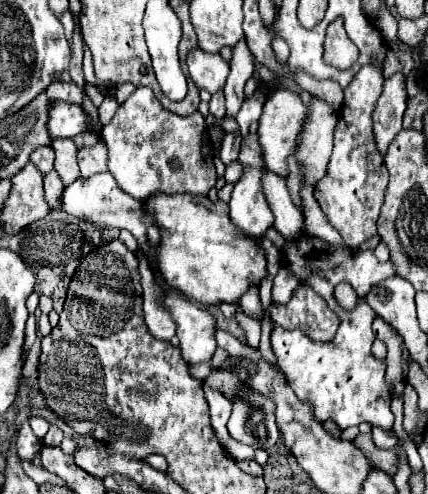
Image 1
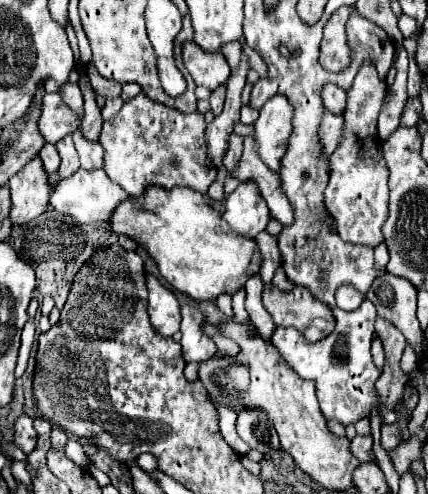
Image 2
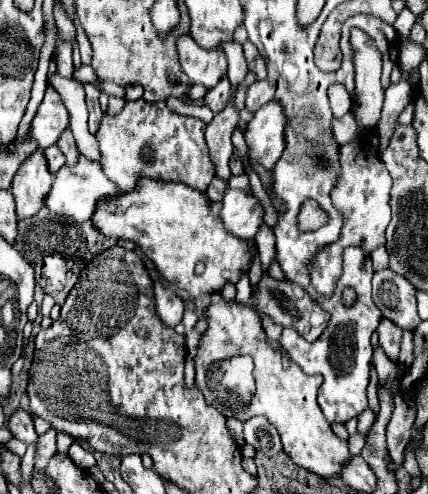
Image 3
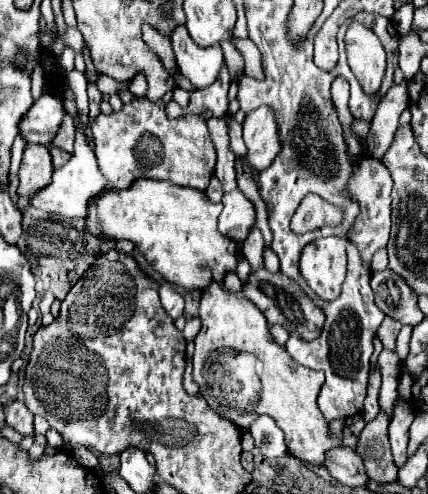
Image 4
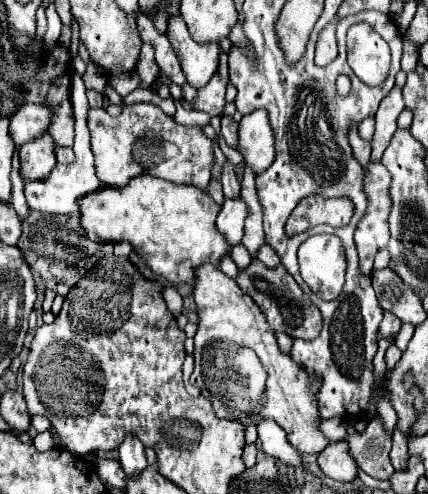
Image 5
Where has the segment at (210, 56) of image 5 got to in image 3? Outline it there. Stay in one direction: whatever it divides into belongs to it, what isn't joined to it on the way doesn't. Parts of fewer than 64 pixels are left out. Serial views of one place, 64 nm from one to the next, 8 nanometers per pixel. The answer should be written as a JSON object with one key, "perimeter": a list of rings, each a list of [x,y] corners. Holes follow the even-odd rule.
{"perimeter":[[[184,34],[184,36],[178,36],[176,50],[178,50],[178,60],[182,66],[182,72],[194,84],[212,88],[226,74],[226,56],[224,56],[222,48],[204,50],[204,48],[196,46],[196,42],[188,34]]]}

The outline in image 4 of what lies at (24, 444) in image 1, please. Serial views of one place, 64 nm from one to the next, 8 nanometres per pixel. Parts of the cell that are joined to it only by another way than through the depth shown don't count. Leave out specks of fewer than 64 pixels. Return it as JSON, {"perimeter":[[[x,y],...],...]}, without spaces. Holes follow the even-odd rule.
{"perimeter":[[[12,400],[4,406],[4,416],[6,416],[6,424],[12,426],[14,430],[18,430],[20,434],[28,436],[34,432],[32,426],[32,412],[24,406],[22,400]]]}

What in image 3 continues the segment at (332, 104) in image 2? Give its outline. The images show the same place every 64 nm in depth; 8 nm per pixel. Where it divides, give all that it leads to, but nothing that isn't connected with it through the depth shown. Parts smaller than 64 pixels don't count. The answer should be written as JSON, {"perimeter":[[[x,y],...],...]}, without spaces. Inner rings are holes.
{"perimeter":[[[332,84],[328,88],[328,98],[330,98],[330,106],[332,106],[332,112],[336,118],[342,118],[350,112],[352,108],[352,100],[350,100],[350,94],[346,90],[344,84]]]}

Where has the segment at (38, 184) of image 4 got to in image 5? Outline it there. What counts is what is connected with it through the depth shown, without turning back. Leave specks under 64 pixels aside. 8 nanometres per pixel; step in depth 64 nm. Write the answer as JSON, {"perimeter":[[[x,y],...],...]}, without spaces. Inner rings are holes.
{"perimeter":[[[48,132],[42,134],[42,138],[30,140],[20,146],[20,166],[24,176],[30,180],[40,180],[48,176],[48,172],[56,166],[56,154],[54,154],[54,140]]]}

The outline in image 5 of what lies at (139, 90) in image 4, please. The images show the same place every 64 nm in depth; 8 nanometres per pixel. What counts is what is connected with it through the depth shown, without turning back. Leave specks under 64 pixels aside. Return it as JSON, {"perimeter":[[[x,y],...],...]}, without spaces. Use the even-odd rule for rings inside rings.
{"perimeter":[[[144,42],[142,44],[142,50],[140,50],[140,58],[138,58],[138,66],[136,66],[140,78],[142,78],[142,86],[148,88],[152,84],[152,80],[156,80],[160,68],[154,60],[154,46],[150,42]]]}

